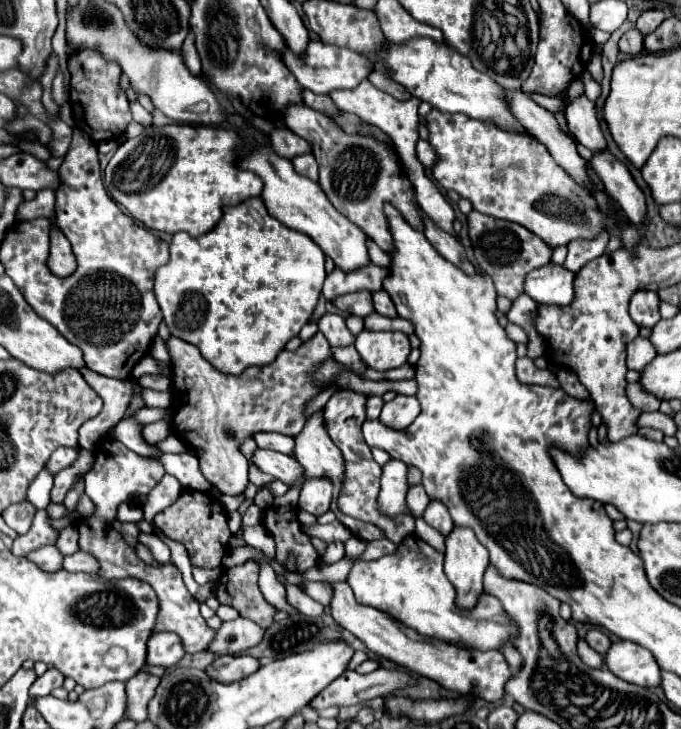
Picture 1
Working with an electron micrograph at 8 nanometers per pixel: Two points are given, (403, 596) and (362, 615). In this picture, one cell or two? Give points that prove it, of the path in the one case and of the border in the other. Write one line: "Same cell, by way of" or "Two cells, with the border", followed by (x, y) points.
Two cells, with the border (346, 581), (351, 586), (355, 599), (361, 605), (368, 605), (383, 611), (383, 613), (392, 615), (397, 621), (404, 624), (409, 631)

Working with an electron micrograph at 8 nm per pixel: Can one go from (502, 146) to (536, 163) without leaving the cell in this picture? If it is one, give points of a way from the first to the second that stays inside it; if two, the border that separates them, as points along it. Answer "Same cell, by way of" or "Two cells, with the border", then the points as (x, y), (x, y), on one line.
Same cell, by way of (520, 146)

